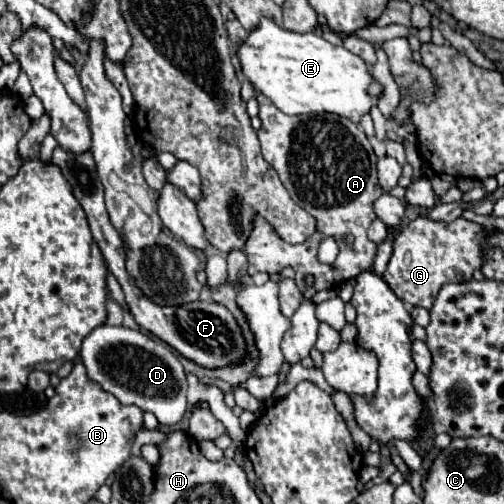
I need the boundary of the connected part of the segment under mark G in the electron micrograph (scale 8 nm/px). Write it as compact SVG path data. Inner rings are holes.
M418 217L398 233L394 241L394 253L382 277L398 299L414 307L430 309L434 295L444 283L472 279L472 273L482 265L480 249L484 247L484 239L484 227L462 217L452 223L438 223Z

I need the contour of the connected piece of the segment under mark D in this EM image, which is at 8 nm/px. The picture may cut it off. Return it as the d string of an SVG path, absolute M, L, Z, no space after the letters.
M100 325L82 341L80 359L86 365L90 379L100 383L104 391L118 397L124 405L152 411L160 421L160 427L176 427L184 417L188 389L186 373L178 357L164 343L122 325Z

